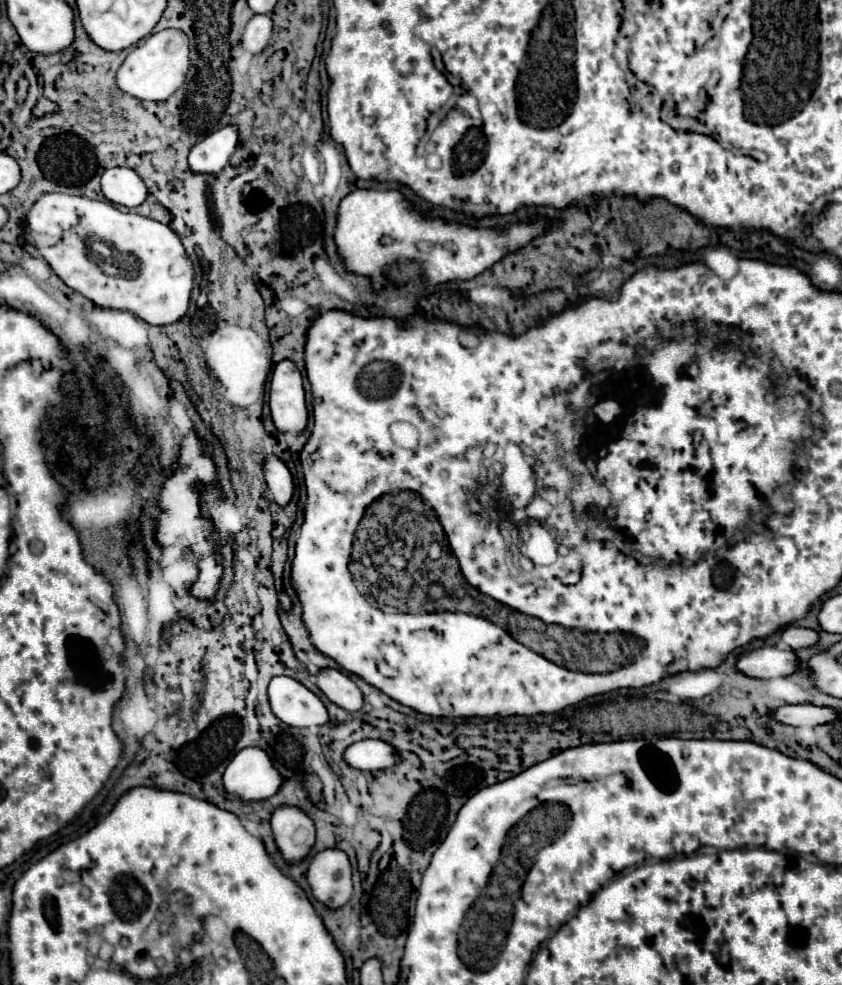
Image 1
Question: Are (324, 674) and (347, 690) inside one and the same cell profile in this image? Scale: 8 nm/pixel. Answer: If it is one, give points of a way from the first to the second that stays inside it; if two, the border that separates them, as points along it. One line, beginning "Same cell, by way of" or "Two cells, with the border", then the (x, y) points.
Same cell, by way of (335, 687)

